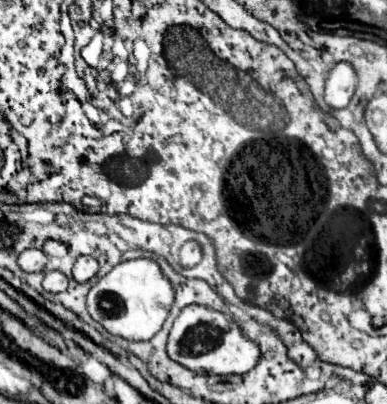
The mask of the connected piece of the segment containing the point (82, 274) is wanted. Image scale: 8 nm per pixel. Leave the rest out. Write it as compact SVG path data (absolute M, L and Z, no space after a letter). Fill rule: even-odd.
M88 255L78 257L78 261L74 263L74 269L72 269L72 275L78 283L90 281L96 273L98 273L98 261L94 257L88 257Z

